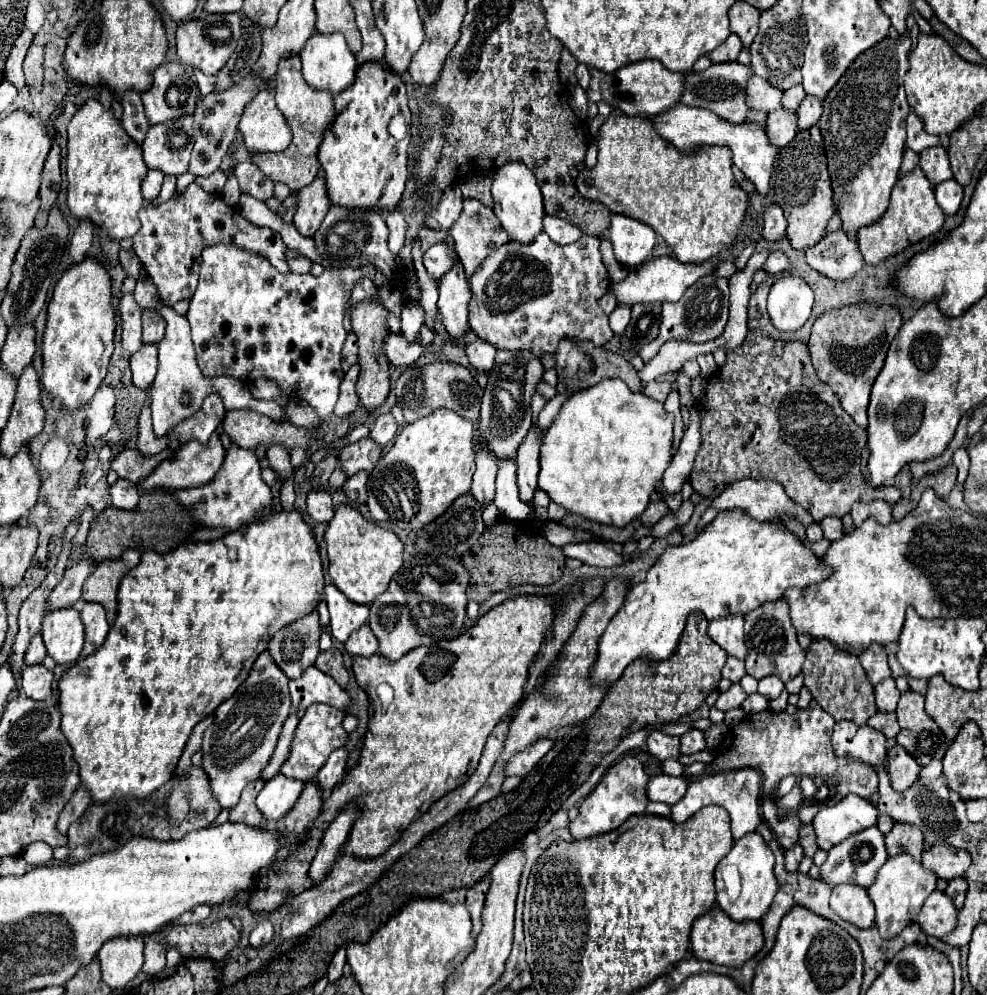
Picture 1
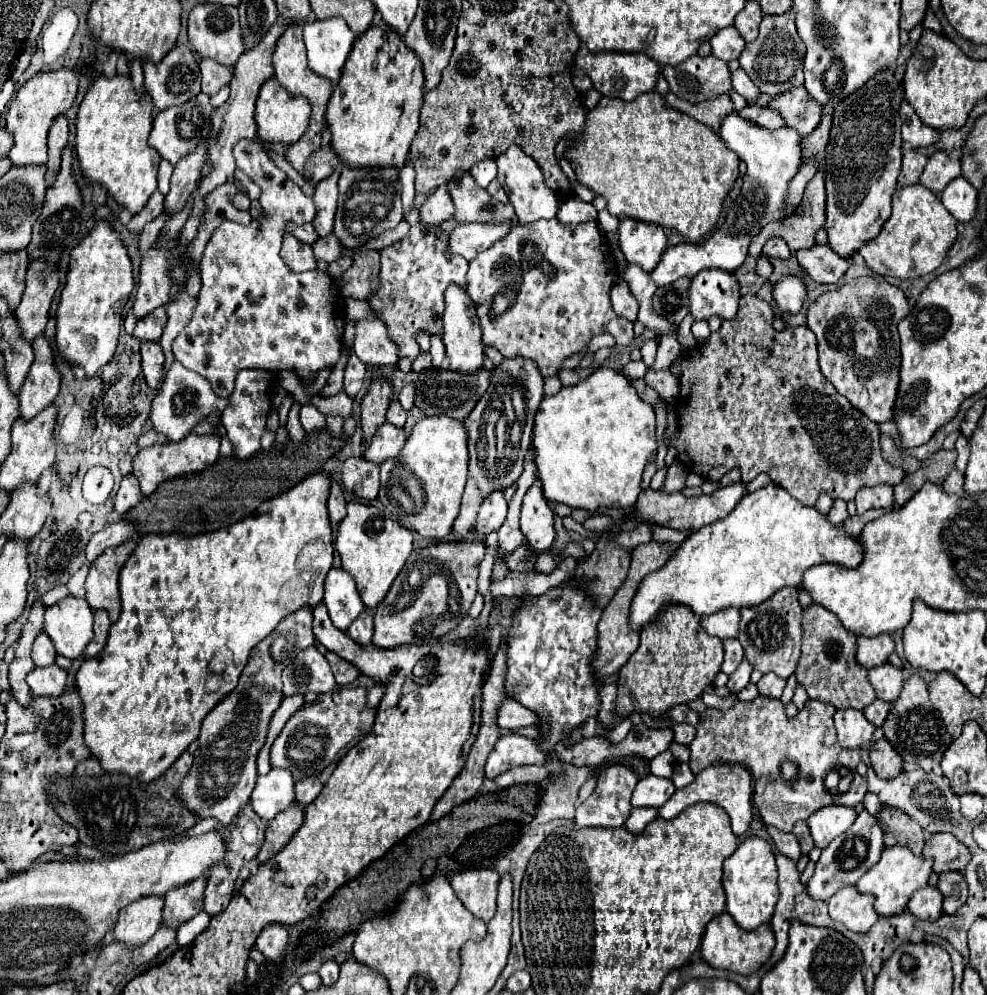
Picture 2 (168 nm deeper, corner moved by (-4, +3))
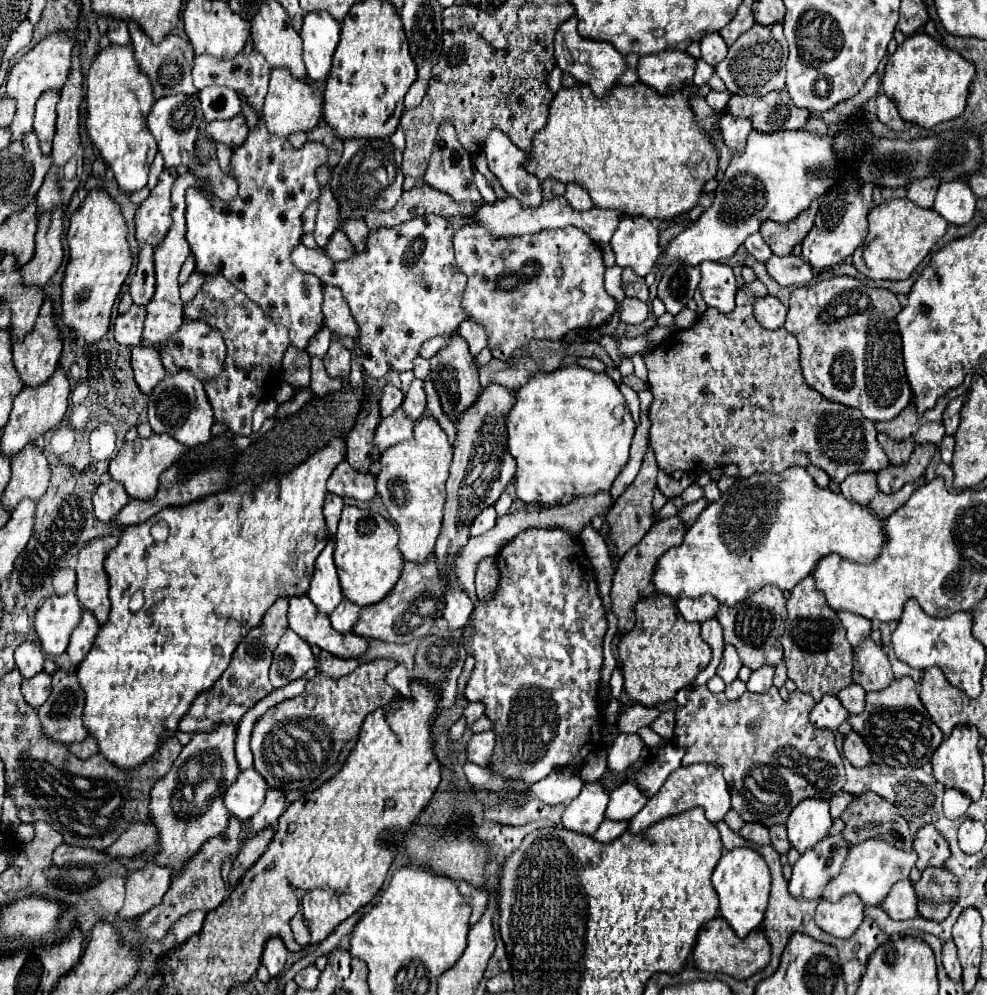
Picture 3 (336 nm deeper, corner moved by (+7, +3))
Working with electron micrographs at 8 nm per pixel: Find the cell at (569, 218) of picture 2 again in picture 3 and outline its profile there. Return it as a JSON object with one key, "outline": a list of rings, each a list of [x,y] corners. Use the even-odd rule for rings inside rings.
{"outline":[[[568,183],[564,197],[568,199],[568,203],[570,203],[576,211],[586,211],[586,209],[592,209],[592,207],[594,207],[590,195],[588,195],[588,193],[584,191],[584,187],[578,185],[578,183]]]}

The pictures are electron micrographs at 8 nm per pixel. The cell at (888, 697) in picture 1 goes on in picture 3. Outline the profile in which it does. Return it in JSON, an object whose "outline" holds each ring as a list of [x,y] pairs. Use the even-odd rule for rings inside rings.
{"outline":[[[870,637],[862,639],[860,645],[854,647],[852,681],[864,691],[882,691],[894,681],[884,647],[874,643]]]}

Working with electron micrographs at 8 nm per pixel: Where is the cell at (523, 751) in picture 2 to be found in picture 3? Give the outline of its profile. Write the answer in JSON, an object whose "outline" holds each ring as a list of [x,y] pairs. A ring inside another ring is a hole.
{"outline":[[[482,731],[482,733],[474,733],[466,745],[466,757],[468,761],[484,767],[490,761],[492,749],[494,749],[496,737],[492,731]]]}

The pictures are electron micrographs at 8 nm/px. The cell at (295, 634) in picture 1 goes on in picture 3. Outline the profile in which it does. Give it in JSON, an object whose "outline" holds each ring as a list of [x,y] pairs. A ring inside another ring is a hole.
{"outline":[[[280,597],[264,615],[260,625],[242,639],[236,647],[228,669],[222,673],[220,681],[216,681],[208,691],[202,691],[190,705],[188,713],[182,717],[178,731],[214,731],[220,725],[236,725],[240,717],[262,697],[272,691],[272,683],[268,679],[268,669],[272,663],[272,649],[280,639],[280,633],[288,627],[288,601]]]}

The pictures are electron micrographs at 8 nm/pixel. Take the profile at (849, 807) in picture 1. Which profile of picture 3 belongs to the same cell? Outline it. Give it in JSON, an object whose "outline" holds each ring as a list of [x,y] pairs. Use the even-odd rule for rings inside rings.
{"outline":[[[820,797],[804,799],[792,809],[786,821],[788,841],[796,851],[804,853],[806,849],[814,847],[820,839],[828,835],[830,825],[832,825],[832,817],[828,809],[828,801]]]}

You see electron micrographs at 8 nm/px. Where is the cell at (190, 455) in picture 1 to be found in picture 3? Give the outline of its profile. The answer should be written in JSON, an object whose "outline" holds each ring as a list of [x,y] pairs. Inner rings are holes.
{"outline":[[[166,433],[150,435],[148,439],[138,437],[130,443],[124,443],[124,447],[118,451],[118,455],[110,461],[108,475],[114,481],[124,485],[128,497],[132,497],[132,499],[152,499],[156,495],[158,479],[160,479],[162,471],[168,469],[168,465],[172,465],[172,461],[176,461],[176,457],[180,457],[180,453],[184,453],[184,447],[174,437],[168,437]]]}

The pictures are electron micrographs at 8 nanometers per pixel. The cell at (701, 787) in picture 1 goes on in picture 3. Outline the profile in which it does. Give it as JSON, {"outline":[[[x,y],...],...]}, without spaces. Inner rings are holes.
{"outline":[[[698,763],[698,765],[688,765],[688,767],[680,767],[672,773],[672,777],[666,779],[666,783],[660,787],[660,791],[650,797],[644,805],[644,809],[630,819],[628,823],[628,833],[636,835],[642,833],[644,829],[648,829],[652,823],[668,817],[668,815],[678,815],[686,809],[692,807],[702,807],[708,821],[718,823],[724,819],[724,815],[730,811],[730,793],[726,787],[726,781],[722,777],[722,769],[718,765],[708,765],[708,763]]]}

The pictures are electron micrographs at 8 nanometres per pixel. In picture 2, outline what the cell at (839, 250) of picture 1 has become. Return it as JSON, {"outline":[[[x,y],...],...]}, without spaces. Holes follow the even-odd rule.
{"outline":[[[827,243],[799,251],[797,259],[799,259],[799,265],[817,283],[839,283],[839,279],[845,275],[845,271],[851,265],[849,257],[841,257]]]}

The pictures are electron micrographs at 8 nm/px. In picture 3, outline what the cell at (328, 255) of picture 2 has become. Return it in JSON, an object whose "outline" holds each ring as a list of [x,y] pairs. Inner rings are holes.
{"outline":[[[338,229],[338,231],[332,235],[326,251],[328,251],[328,257],[330,257],[332,261],[344,261],[344,259],[348,259],[348,257],[352,257],[352,255],[356,253],[354,245],[348,241],[348,237],[346,237],[346,233],[344,233],[342,229]]]}

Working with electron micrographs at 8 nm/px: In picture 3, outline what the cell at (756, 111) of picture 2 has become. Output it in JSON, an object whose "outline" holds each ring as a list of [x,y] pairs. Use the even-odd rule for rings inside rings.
{"outline":[[[720,113],[720,131],[724,135],[724,143],[730,149],[730,153],[740,153],[744,151],[746,145],[746,137],[752,131],[752,123],[748,123],[742,117],[732,117],[726,113]]]}

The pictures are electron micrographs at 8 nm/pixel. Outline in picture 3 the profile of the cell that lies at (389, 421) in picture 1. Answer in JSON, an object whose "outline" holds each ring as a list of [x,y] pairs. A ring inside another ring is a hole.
{"outline":[[[386,385],[382,389],[382,397],[380,397],[380,415],[382,417],[392,415],[402,405],[402,399],[404,399],[404,395],[402,395],[402,391],[398,387]]]}

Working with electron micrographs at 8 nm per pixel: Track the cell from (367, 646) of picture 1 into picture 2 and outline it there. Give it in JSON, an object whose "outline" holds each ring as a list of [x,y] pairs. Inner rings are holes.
{"outline":[[[367,609],[367,611],[363,613],[363,617],[355,619],[355,621],[351,623],[351,627],[349,627],[347,633],[349,633],[349,637],[351,637],[353,641],[357,641],[359,645],[369,645],[371,639],[373,639],[373,615],[371,615],[371,611]]]}

